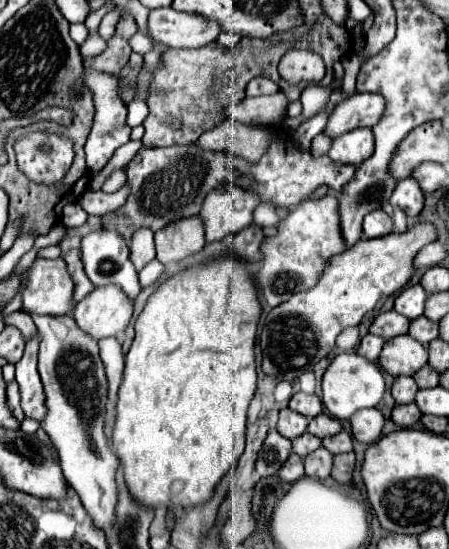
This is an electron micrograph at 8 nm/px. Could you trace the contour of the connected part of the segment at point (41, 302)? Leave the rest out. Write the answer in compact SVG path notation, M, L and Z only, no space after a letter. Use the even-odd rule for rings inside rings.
M35 259L23 273L25 287L21 291L21 311L29 315L65 315L73 307L73 281L67 273L63 259Z

